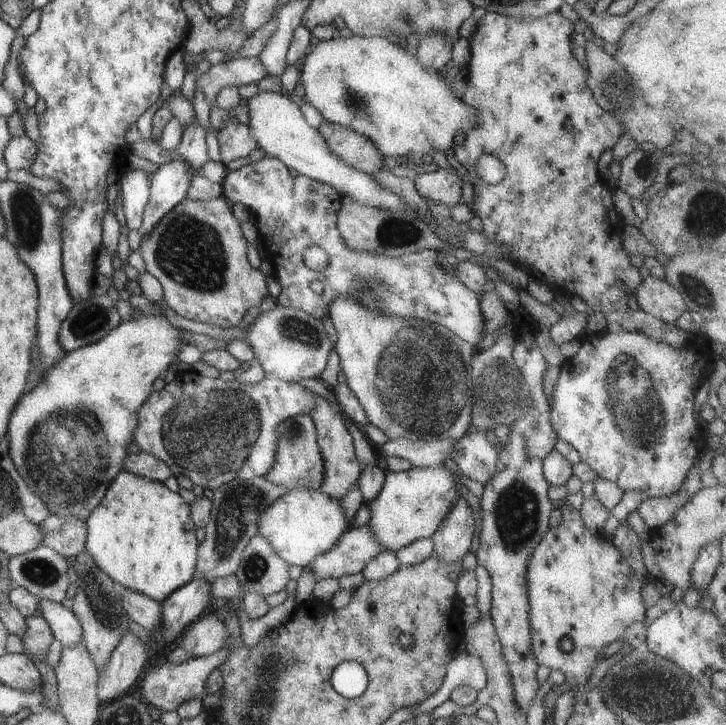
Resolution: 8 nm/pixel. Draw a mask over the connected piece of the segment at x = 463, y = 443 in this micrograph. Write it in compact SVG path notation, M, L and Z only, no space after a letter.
M486 432L471 433L456 441L451 459L464 477L484 485L496 474L499 450L487 440Z

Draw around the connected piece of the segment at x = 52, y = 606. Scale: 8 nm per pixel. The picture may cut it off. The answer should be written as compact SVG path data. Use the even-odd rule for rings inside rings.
M39 599L39 613L52 629L56 640L63 646L68 646L82 641L83 628L72 609L50 599Z

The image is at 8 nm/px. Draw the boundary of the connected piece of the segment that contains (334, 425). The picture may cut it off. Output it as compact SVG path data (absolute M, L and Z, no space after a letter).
M319 395L316 396L315 408L310 413L317 428L318 446L325 462L324 478L318 490L337 499L342 499L354 484L357 484L361 473L360 462L354 453L354 442L350 432L344 426L342 413L339 408L333 408L330 402Z

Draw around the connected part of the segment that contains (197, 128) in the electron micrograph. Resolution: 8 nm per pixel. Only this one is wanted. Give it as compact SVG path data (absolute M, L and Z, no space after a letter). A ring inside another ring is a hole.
M197 119L185 126L182 140L176 150L189 164L195 176L202 175L202 166L209 159L208 148L206 147L206 131Z

